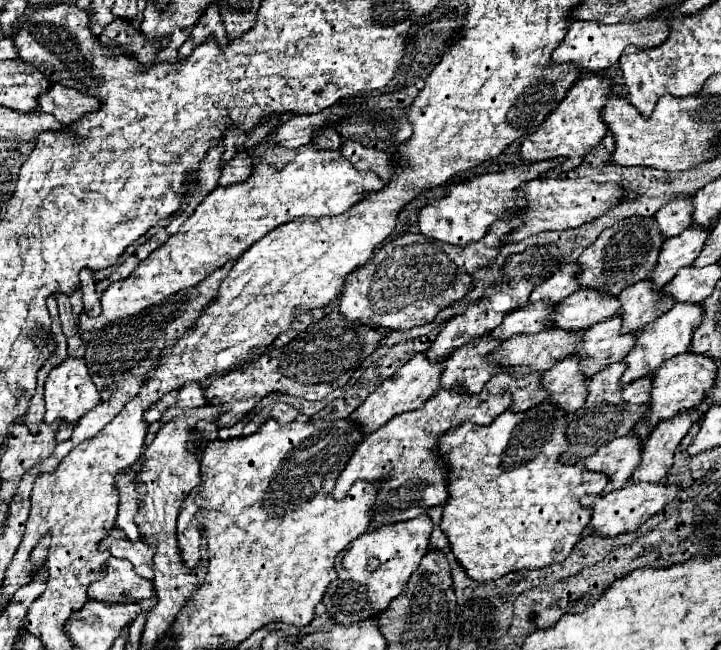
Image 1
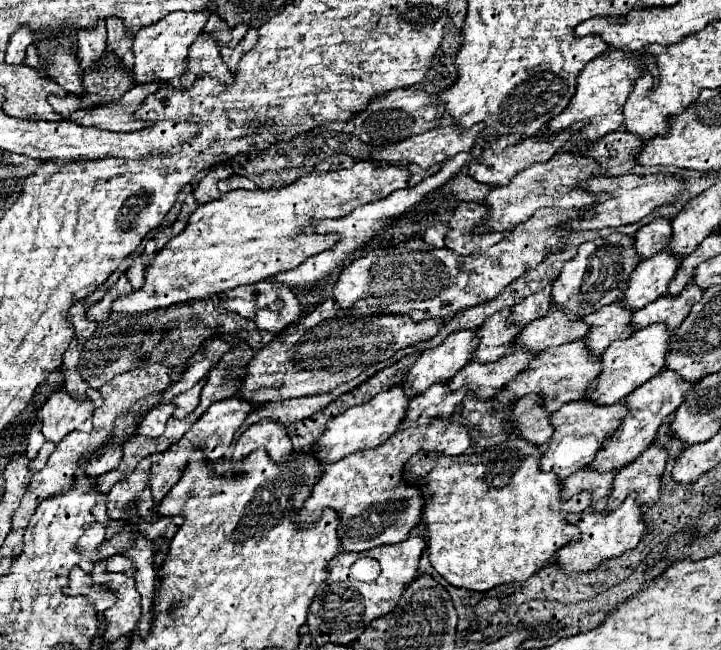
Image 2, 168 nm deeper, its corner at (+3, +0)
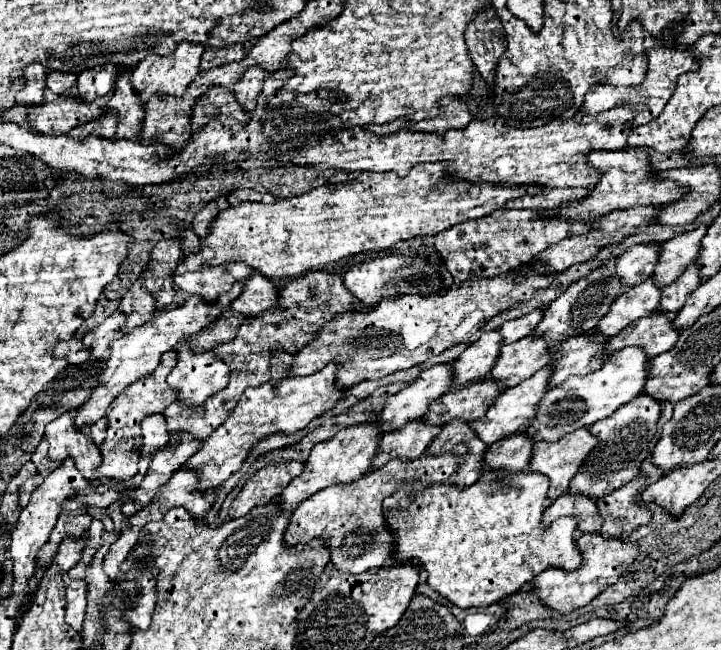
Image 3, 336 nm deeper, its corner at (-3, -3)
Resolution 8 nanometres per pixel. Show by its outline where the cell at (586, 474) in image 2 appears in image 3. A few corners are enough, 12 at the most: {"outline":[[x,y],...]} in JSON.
{"outline":[[564,493],[544,511],[544,523],[578,517],[580,531],[600,531],[602,515],[586,495]]}

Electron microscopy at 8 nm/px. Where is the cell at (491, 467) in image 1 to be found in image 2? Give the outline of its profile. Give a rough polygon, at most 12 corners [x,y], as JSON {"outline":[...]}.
{"outline":[[520,436],[418,452],[434,570],[488,592],[572,544],[590,506]]}

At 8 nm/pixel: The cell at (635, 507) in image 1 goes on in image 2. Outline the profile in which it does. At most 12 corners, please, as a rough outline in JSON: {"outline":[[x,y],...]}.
{"outline":[[636,494],[616,512],[570,514],[580,542],[554,556],[566,574],[592,572],[636,548],[646,530]]}

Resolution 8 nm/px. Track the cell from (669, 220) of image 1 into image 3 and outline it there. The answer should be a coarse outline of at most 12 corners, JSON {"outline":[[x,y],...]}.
{"outline":[[660,243],[630,247],[616,259],[626,285],[648,279],[660,259]]}

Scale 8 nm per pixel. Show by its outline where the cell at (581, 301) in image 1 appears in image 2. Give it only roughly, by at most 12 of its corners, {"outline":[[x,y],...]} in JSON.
{"outline":[[564,312],[524,326],[514,346],[542,352],[550,346],[580,340],[584,322]]}

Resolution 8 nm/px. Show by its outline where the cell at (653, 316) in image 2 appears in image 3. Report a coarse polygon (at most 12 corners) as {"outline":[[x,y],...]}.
{"outline":[[662,311],[630,323],[604,351],[644,347],[648,359],[670,351],[680,329]]}

